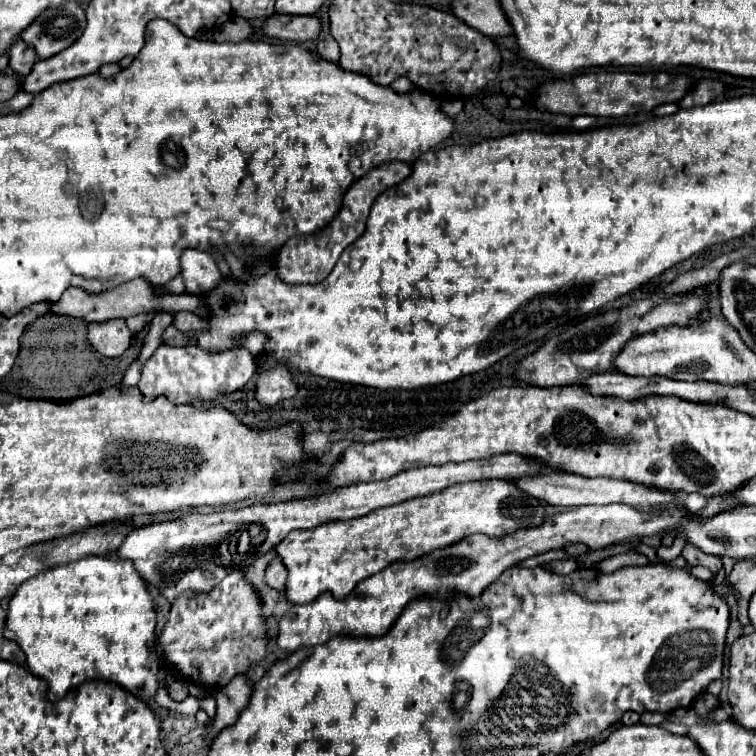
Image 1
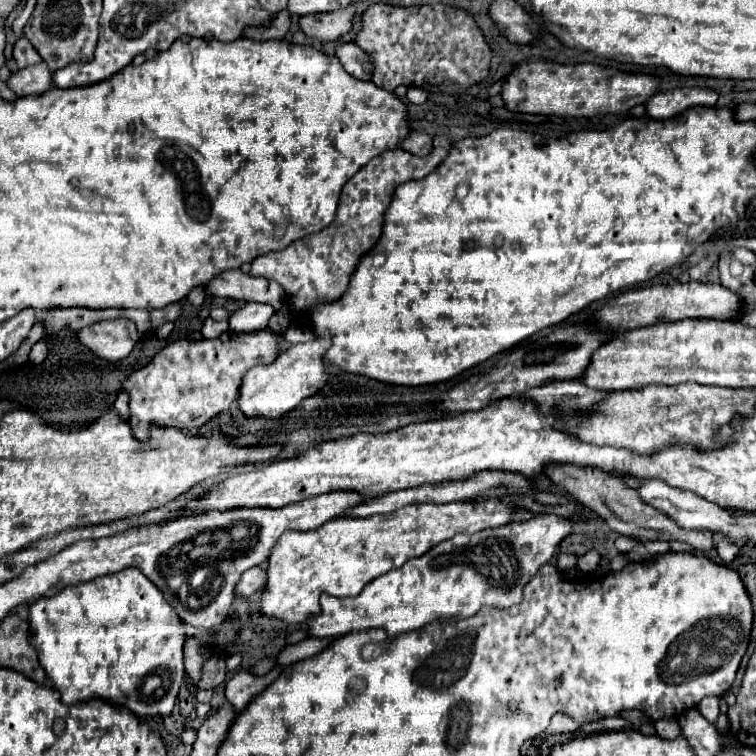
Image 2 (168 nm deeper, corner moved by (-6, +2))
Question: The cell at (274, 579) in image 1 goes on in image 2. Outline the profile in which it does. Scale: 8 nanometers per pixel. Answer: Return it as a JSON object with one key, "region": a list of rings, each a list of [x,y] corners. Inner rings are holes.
{"region":[[[252,567],[252,569],[248,569],[248,571],[242,575],[242,579],[238,581],[236,593],[238,593],[238,595],[244,595],[244,597],[250,597],[252,593],[264,591],[264,589],[266,589],[266,583],[268,583],[268,573],[266,573],[266,569],[262,569],[262,567]]]}

